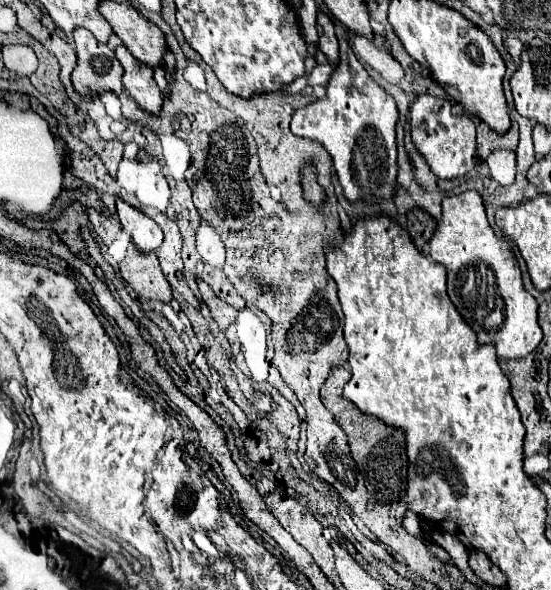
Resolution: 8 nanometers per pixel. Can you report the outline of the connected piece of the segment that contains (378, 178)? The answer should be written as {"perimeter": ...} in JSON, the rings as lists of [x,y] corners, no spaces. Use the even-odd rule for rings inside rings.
{"perimeter":[[[340,38],[340,60],[328,80],[324,98],[318,98],[310,106],[298,108],[292,116],[290,130],[292,134],[300,138],[310,138],[320,142],[328,154],[332,156],[334,170],[338,174],[338,180],[344,188],[344,196],[348,200],[362,200],[368,206],[376,206],[382,198],[392,198],[392,188],[396,186],[396,122],[398,122],[398,110],[396,102],[390,94],[386,94],[364,70],[364,66],[358,62],[356,54],[352,52],[350,44]]]}

